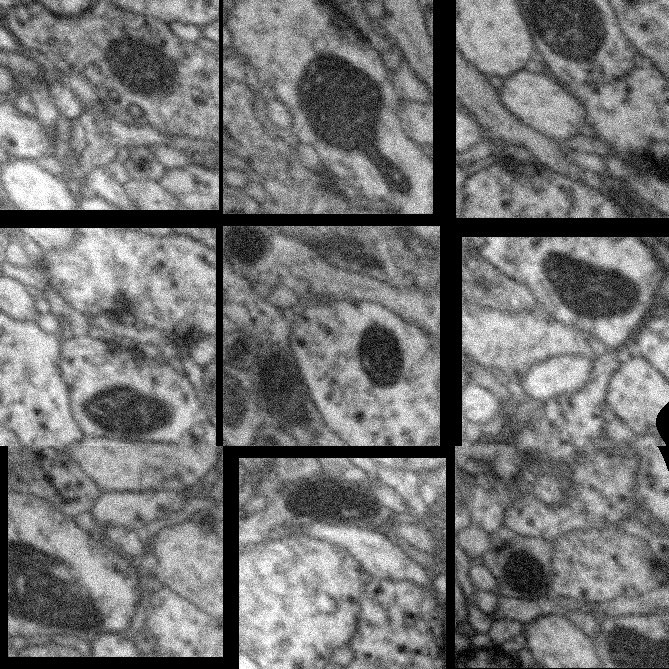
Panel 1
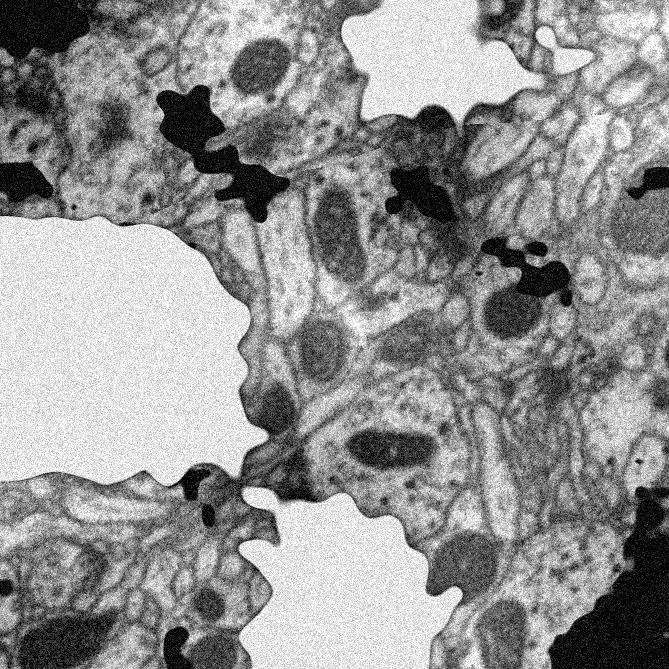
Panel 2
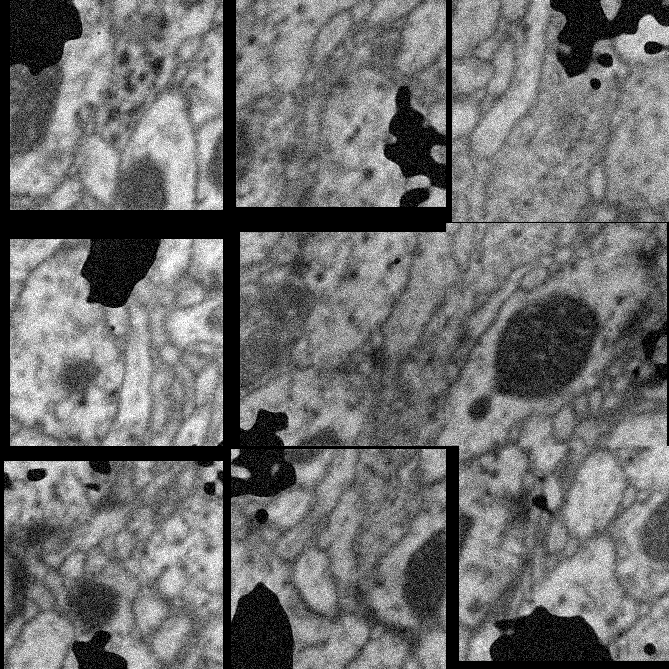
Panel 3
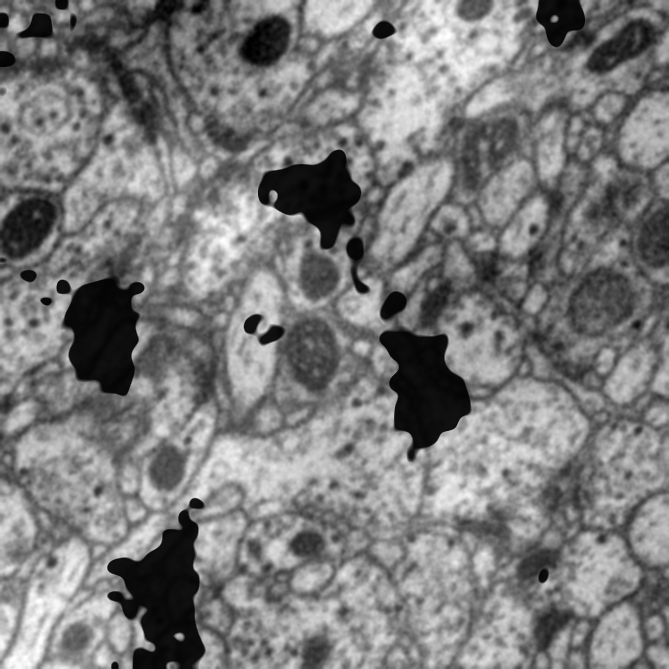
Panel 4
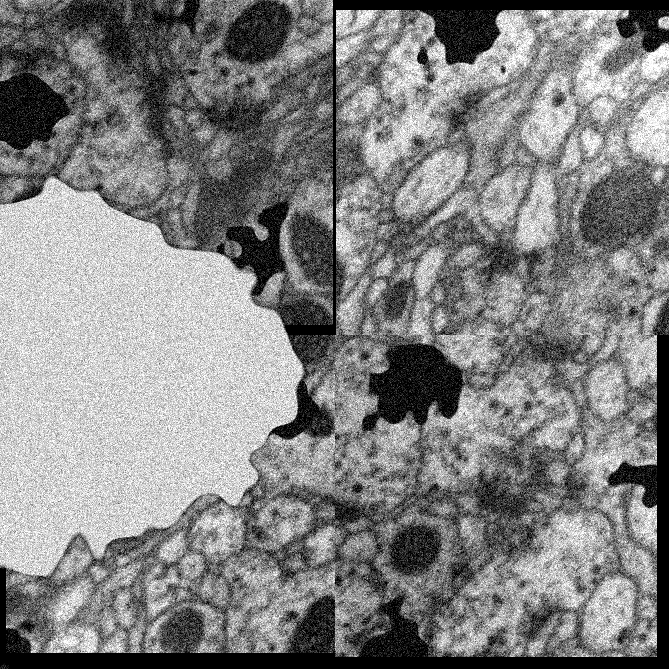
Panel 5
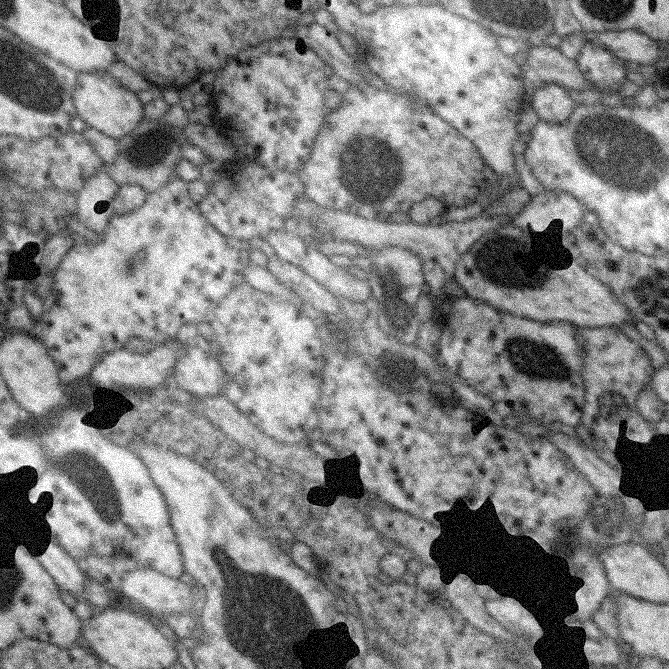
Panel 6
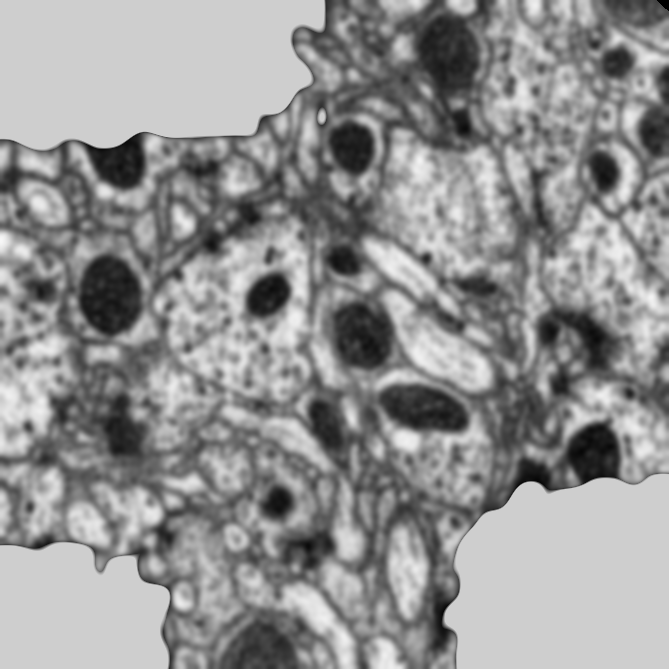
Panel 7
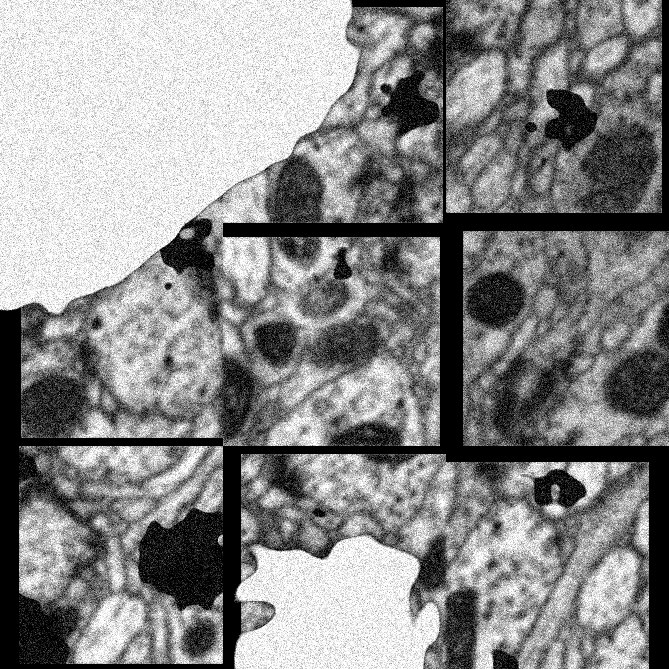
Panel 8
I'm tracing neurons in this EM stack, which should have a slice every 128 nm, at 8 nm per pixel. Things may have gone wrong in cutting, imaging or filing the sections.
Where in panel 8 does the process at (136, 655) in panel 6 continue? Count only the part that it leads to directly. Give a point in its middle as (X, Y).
(605, 600)

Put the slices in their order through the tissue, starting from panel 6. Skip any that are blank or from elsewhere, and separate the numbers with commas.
6, 3, 1, 8, 2, 7, 5, 4

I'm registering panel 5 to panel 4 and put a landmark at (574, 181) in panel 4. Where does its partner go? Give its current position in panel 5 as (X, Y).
(575, 190)

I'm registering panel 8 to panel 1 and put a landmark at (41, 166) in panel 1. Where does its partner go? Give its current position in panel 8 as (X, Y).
(515, 69)

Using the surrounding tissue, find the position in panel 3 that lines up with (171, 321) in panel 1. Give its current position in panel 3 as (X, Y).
(326, 236)

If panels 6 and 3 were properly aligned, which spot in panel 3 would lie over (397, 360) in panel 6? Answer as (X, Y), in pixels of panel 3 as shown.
(265, 306)

